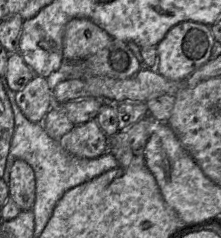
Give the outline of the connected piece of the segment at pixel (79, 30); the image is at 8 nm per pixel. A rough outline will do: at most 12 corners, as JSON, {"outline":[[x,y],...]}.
{"outline":[[87,18],[64,30],[65,62],[81,62],[113,38]]}

